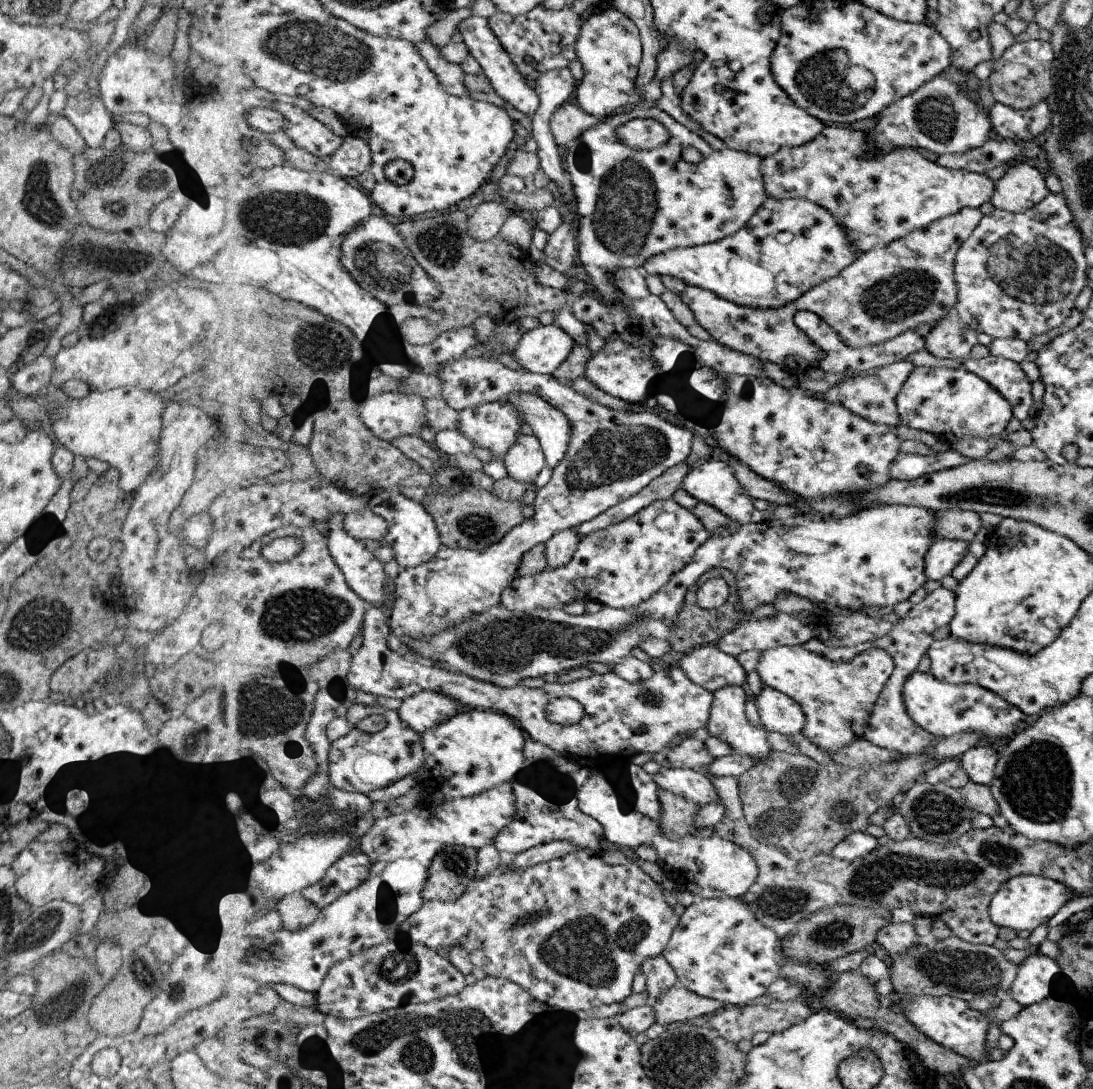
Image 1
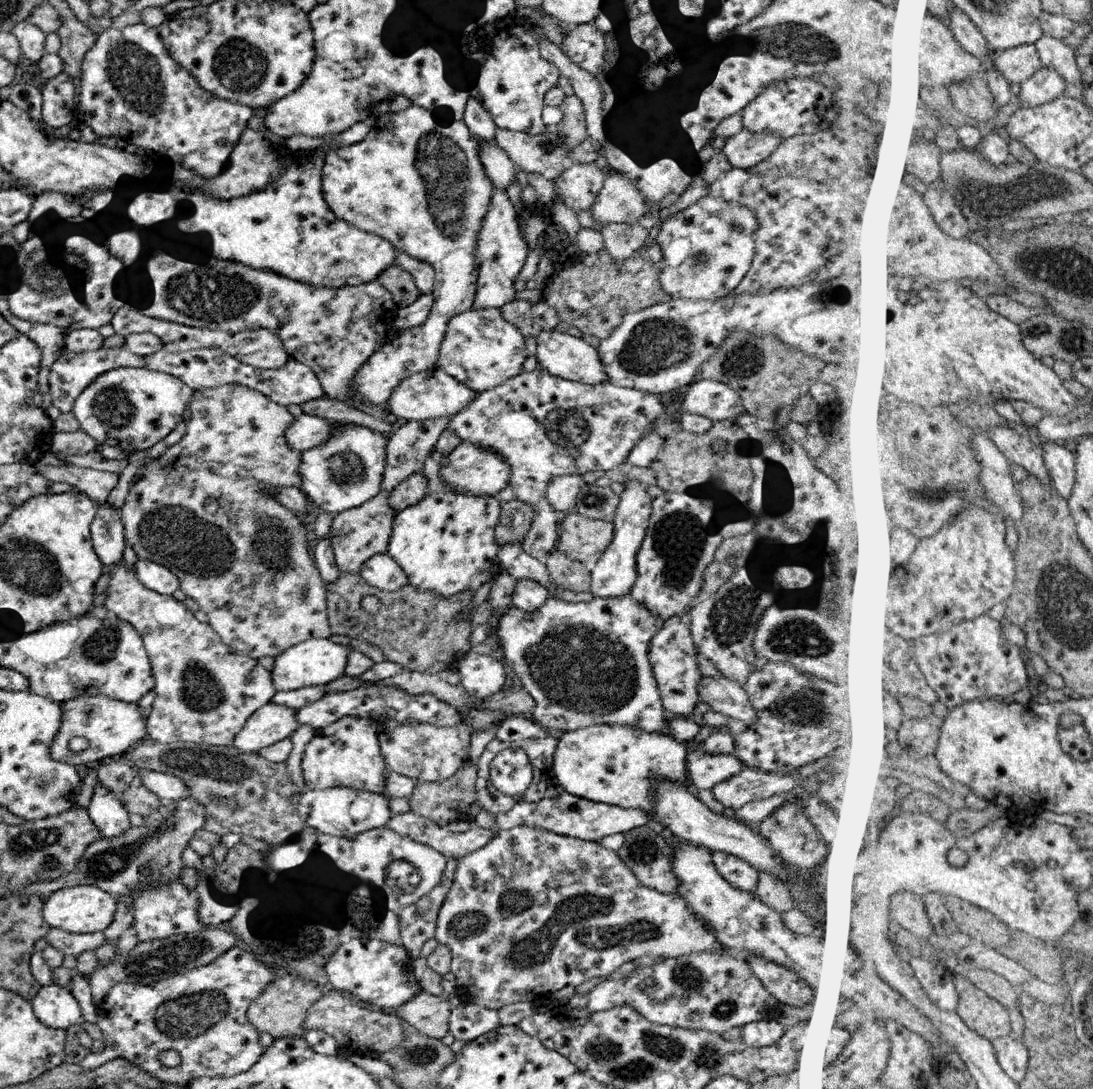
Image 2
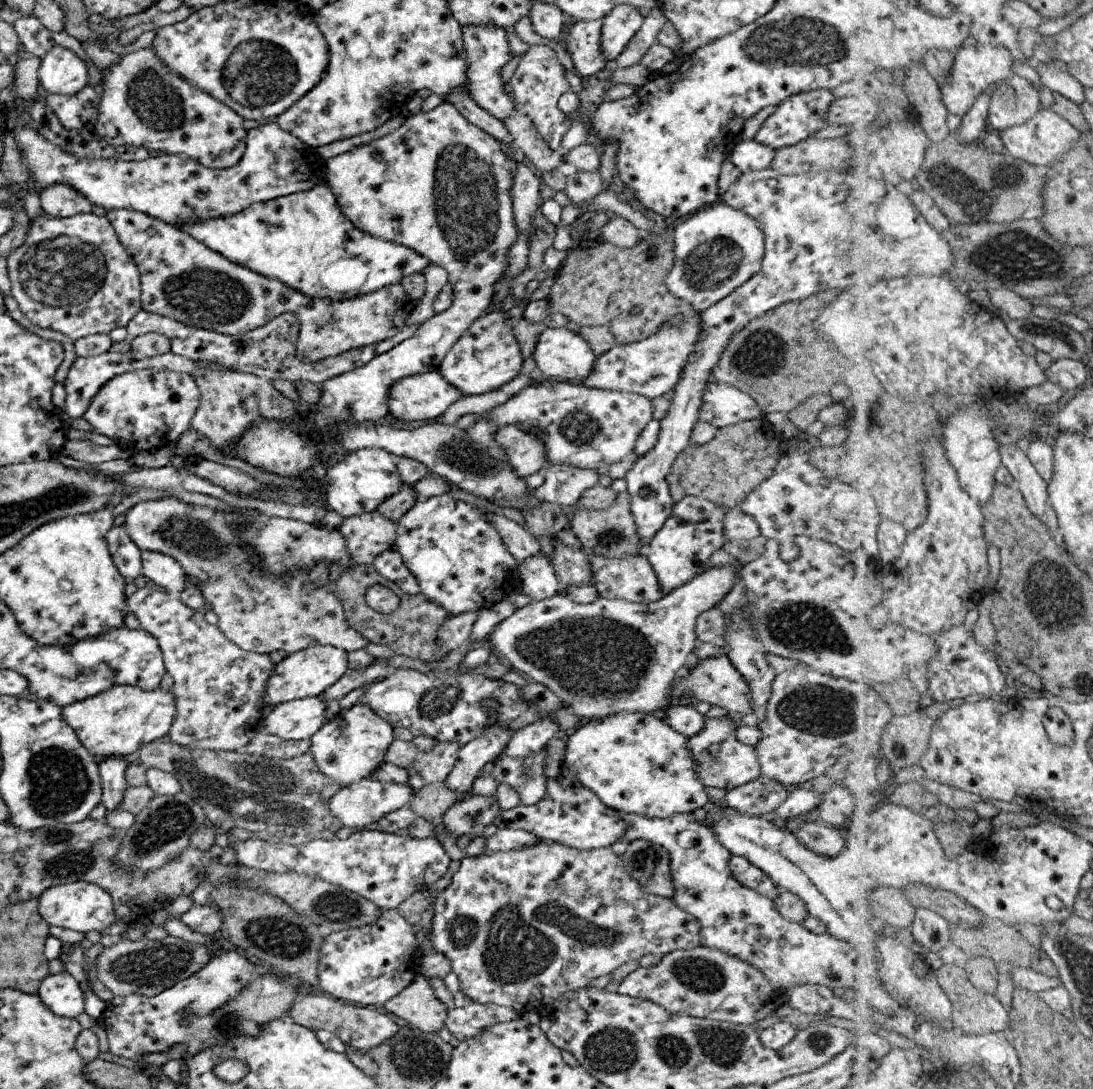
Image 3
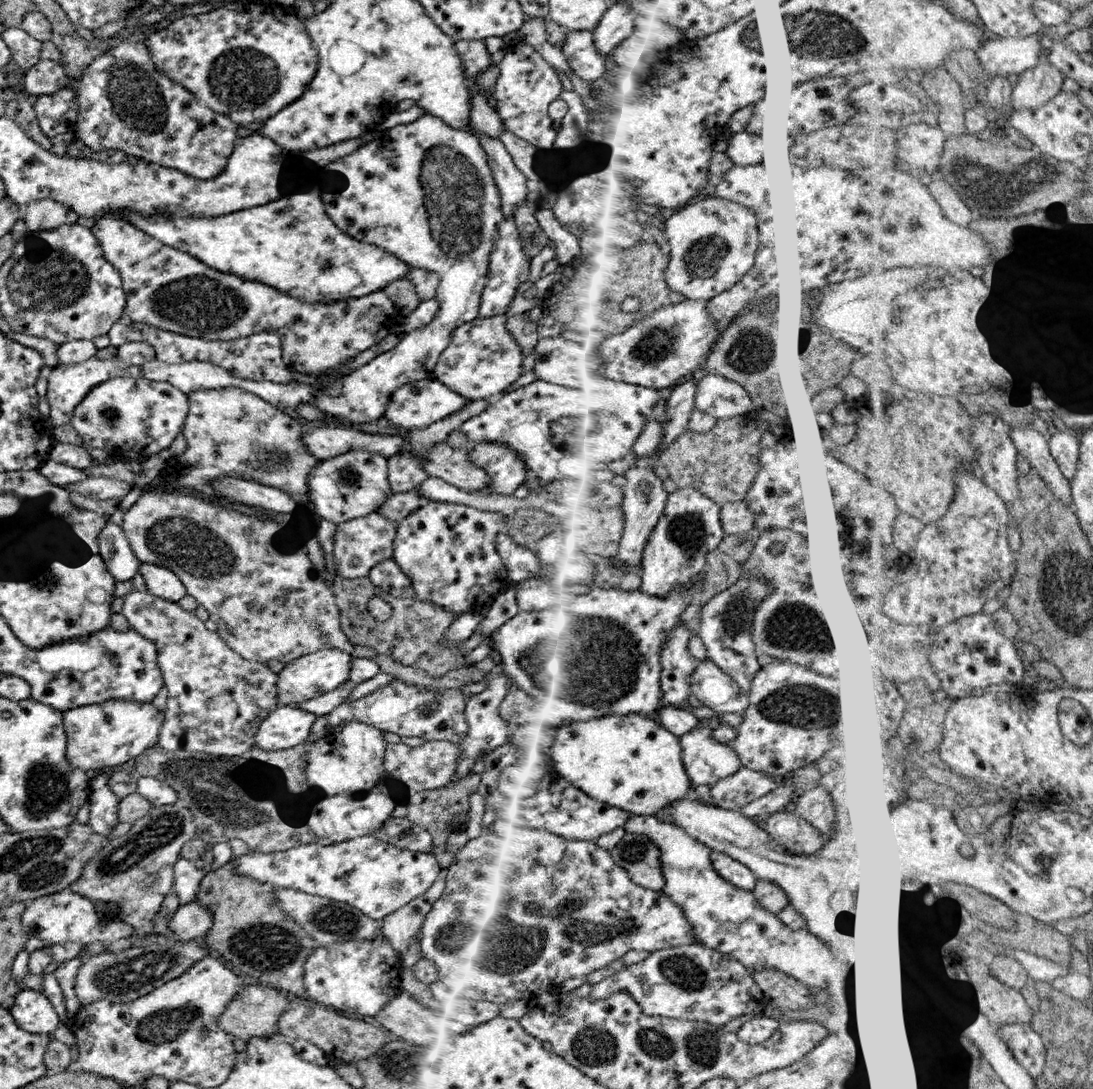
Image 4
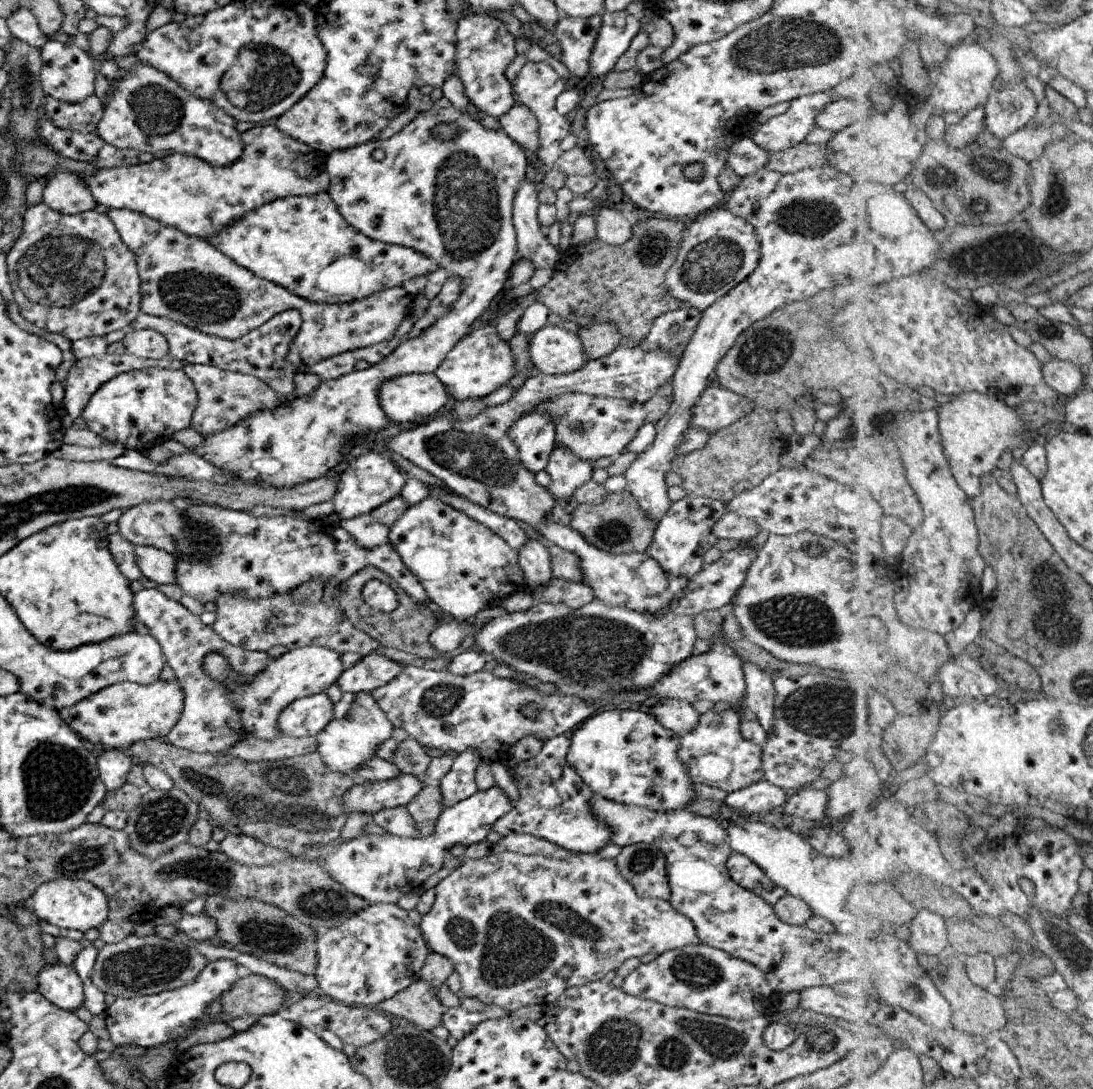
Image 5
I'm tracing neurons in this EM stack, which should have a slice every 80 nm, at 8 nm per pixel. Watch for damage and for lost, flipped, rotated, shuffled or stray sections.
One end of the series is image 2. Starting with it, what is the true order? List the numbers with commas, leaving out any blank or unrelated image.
2, 4, 3, 5, 1

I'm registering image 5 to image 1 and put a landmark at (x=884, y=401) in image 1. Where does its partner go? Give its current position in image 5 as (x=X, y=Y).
(x=208, y=401)

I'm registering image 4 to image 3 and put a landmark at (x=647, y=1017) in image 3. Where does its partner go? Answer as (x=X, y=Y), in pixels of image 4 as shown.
(x=629, y=1013)

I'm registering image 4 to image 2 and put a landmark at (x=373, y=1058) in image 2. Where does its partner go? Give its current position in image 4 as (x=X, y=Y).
(x=357, y=1067)

